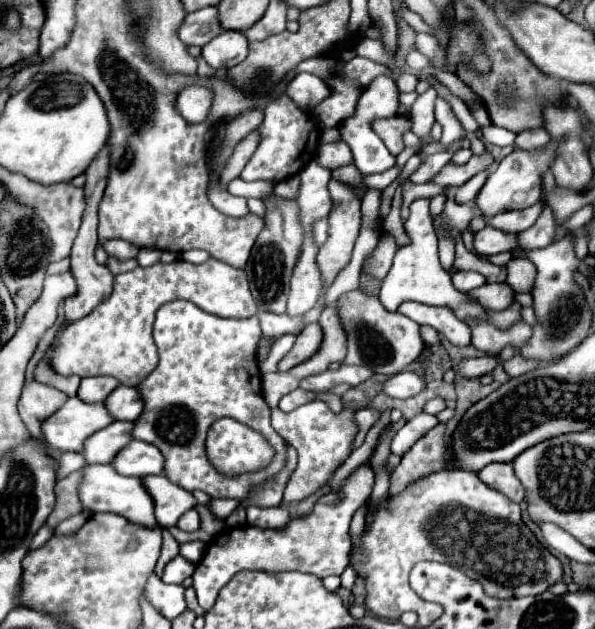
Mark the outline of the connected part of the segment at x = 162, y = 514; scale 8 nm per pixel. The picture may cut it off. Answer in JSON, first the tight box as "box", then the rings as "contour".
{"box":[142,475,196,527],"contour":[[[150,475],[142,481],[156,503],[156,519],[160,527],[176,525],[186,511],[196,507],[194,495],[172,483],[166,475]]]}

